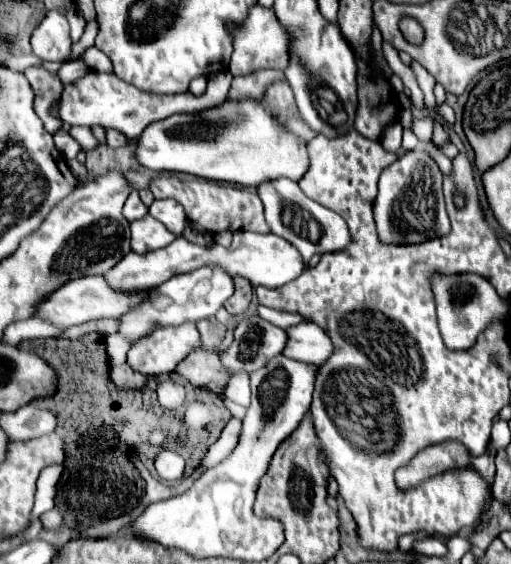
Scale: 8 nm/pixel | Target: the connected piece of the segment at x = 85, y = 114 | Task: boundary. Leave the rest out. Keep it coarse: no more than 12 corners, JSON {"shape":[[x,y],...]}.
{"shape":[[93,71],[67,85],[69,125],[139,137],[151,121],[197,113],[229,93],[229,71],[199,97],[153,95]]}

